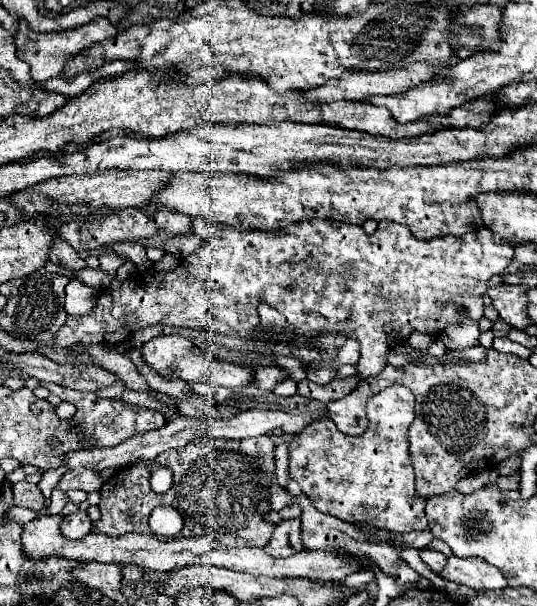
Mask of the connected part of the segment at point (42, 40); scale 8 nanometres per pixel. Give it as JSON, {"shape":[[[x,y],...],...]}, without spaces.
{"shape":[[[92,18],[90,24],[66,30],[66,32],[34,32],[30,30],[30,26],[26,24],[26,20],[18,20],[18,32],[16,32],[16,54],[20,60],[24,60],[30,66],[30,74],[36,82],[46,82],[54,76],[58,76],[58,70],[62,70],[62,62],[66,62],[64,58],[70,58],[70,54],[74,54],[74,50],[82,50],[82,46],[92,46],[96,42],[102,42],[106,38],[116,36],[116,28],[110,24],[108,18]]]}

